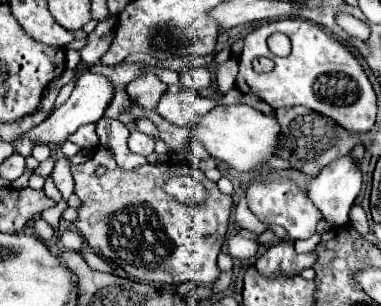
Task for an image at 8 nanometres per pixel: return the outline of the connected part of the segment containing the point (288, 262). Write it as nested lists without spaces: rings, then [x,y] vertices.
[[[278,240],[256,260],[256,268],[264,276],[276,276],[280,272],[300,274],[300,270],[310,268],[314,262],[316,262],[316,252],[298,254],[290,240]]]

